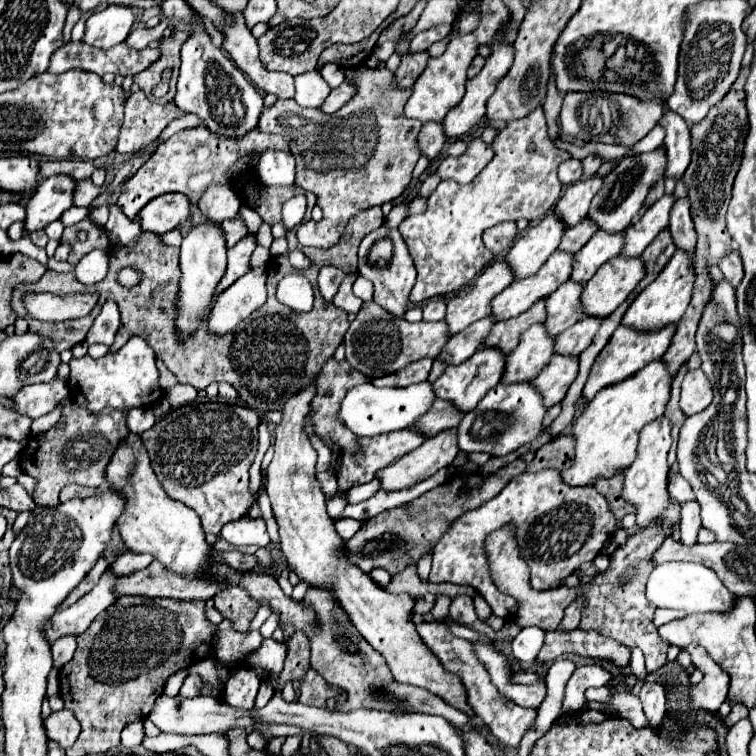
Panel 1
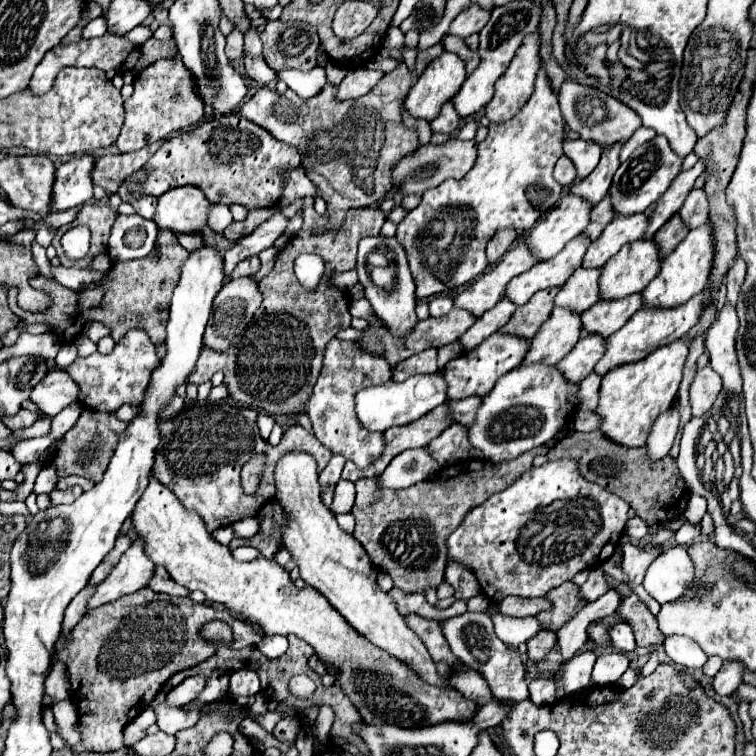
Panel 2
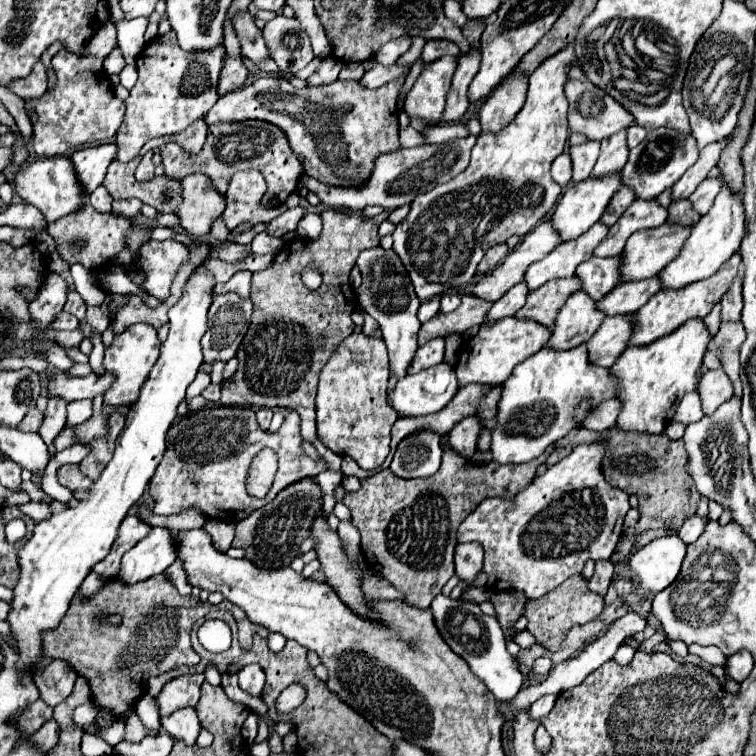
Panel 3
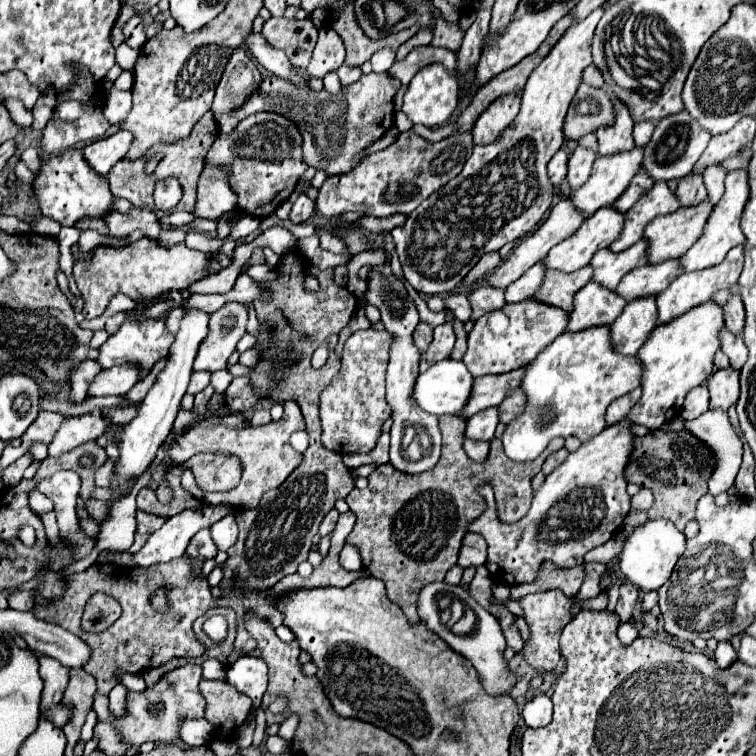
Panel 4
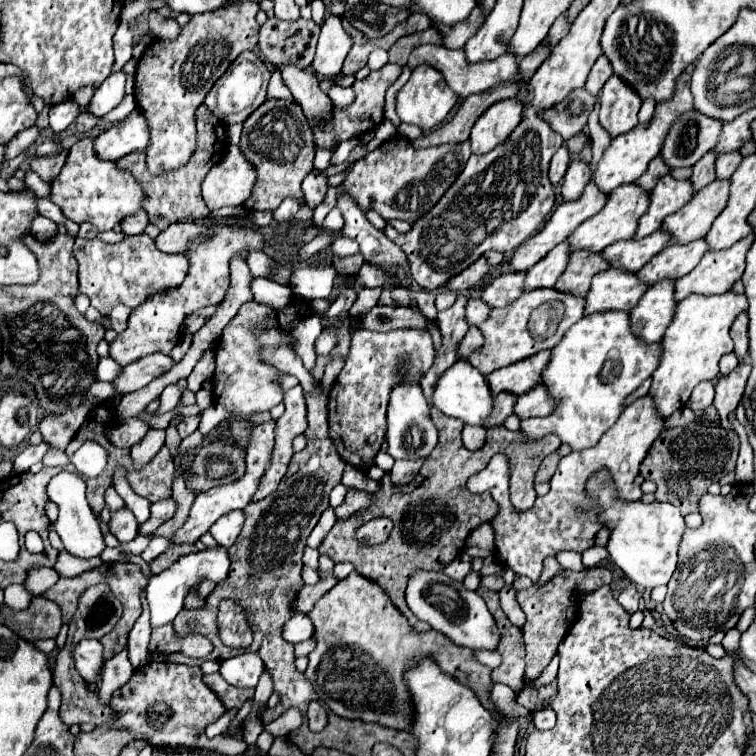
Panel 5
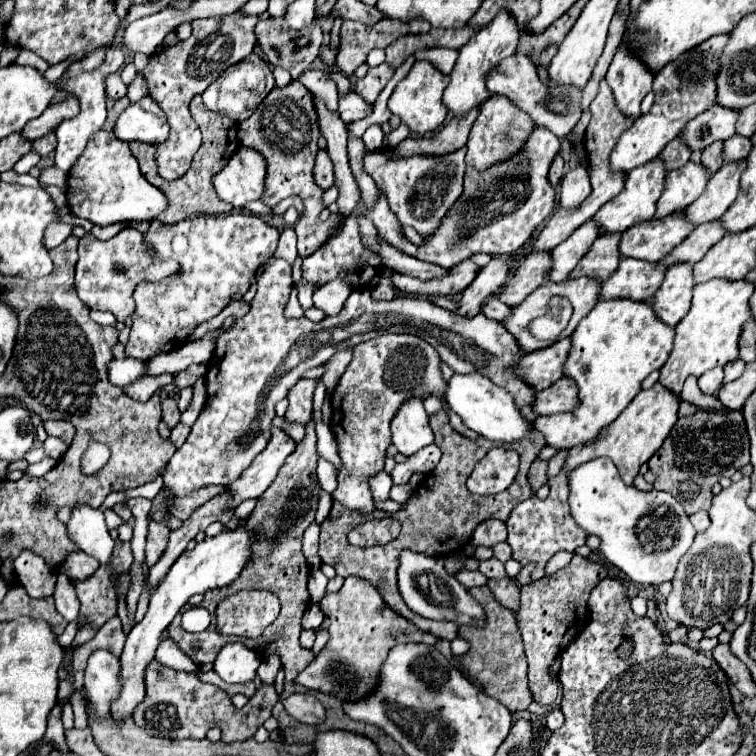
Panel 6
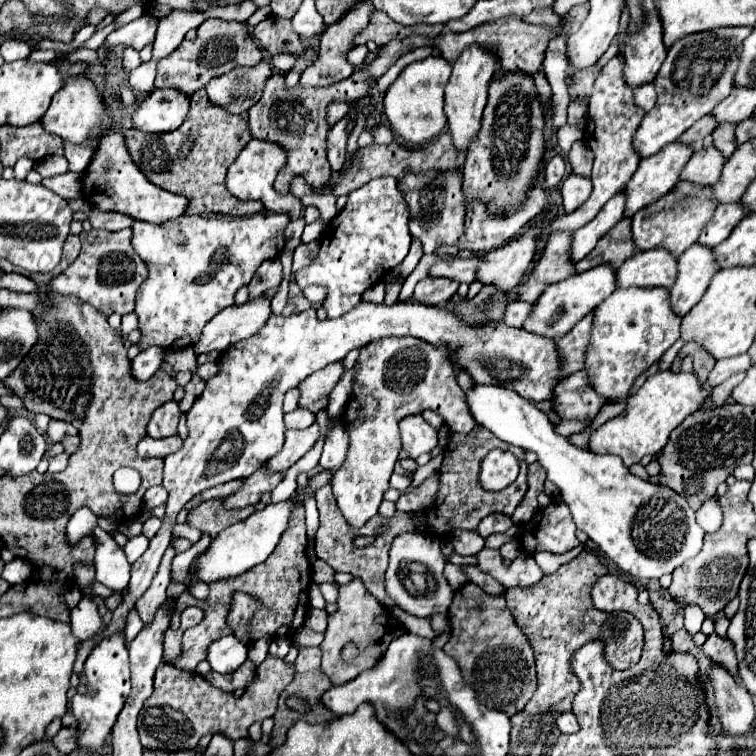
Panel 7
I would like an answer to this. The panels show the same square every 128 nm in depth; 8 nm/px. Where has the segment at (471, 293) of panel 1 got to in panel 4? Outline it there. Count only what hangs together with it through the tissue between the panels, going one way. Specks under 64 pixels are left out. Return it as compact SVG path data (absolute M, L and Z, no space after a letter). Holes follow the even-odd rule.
M568 198L568 200L560 200L560 202L552 208L552 212L550 212L550 216L546 218L546 222L544 222L534 234L530 234L528 238L524 238L524 240L520 242L520 246L516 246L516 248L512 250L512 254L504 260L504 264L500 264L498 268L494 268L494 272L488 276L488 284L490 284L490 286L496 286L496 288L506 288L508 284L512 284L512 282L518 280L528 268L532 268L536 262L544 260L552 246L556 246L558 242L566 240L572 232L576 232L576 228L580 228L580 224L582 224L584 220L586 220L586 216L572 204L570 198Z

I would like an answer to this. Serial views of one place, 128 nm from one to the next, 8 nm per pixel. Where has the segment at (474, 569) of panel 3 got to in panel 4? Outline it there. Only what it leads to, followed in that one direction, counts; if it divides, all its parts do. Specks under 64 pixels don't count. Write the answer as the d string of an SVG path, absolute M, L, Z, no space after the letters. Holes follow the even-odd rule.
M470 532L464 538L464 544L460 548L460 558L458 564L468 568L468 566L482 566L486 564L486 540L478 532Z

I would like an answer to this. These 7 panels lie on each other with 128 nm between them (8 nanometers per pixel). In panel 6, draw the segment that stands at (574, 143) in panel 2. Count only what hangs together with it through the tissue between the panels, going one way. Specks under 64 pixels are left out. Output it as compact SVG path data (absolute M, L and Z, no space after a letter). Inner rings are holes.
M574 168L562 178L562 194L560 204L562 208L576 208L584 198L590 196L590 180L586 168Z

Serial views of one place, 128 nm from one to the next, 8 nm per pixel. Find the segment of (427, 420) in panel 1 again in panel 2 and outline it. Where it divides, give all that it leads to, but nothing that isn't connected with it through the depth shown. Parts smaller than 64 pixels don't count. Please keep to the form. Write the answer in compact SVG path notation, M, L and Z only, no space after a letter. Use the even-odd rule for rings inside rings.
M468 396L464 400L452 400L450 408L452 408L452 418L460 424L464 424L466 428L470 428L476 420L476 412L482 404L482 396Z

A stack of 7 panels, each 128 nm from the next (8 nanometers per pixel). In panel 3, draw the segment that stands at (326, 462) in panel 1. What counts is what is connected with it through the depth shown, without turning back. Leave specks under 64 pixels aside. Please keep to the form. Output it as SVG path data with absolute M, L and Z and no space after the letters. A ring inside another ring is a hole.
M214 406L184 416L168 430L164 458L150 480L150 496L154 498L152 510L156 514L170 516L188 506L194 506L208 518L218 518L236 524L244 516L248 516L248 512L262 508L268 500L272 500L272 496L276 496L288 484L304 476L316 476L322 470L326 470L326 466L316 466L316 462L304 454L300 444L300 416L296 414L296 410L288 412L278 432L266 432L258 428L254 410L250 408ZM266 446L276 450L280 460L274 484L268 496L260 502L258 498L246 492L244 484L248 482L248 470L254 456Z

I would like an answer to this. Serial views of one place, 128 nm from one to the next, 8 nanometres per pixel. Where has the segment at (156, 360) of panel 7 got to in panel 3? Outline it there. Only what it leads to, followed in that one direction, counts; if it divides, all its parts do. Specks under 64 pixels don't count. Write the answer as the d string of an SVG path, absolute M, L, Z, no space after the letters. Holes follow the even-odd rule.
M54 346L52 350L44 352L44 356L50 360L52 368L62 370L62 372L68 372L68 370L76 364L72 358L68 358L68 356L66 356L66 350L64 350L64 348L60 348L60 346ZM72 400L67 405L67 419L66 424L68 426L74 426L74 424L80 424L84 420L88 420L92 414L92 400Z

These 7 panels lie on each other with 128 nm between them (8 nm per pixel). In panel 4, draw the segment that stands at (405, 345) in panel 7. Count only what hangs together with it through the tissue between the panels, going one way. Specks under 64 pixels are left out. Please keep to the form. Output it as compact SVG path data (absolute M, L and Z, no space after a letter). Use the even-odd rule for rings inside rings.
M420 322L418 326L416 326L416 330L414 330L414 344L420 348L420 352L424 354L426 350L428 350L428 346L430 346L430 342L432 342L433 337L433 328L430 328L428 324L424 324L424 322ZM358 330L344 344L342 368L332 378L330 386L320 398L322 444L340 454L368 454L380 436L384 420L390 418L390 408L384 398L384 376L390 360L390 346L394 336L386 330ZM464 438L464 450L466 454L476 460L476 462L482 462L488 454L488 442L484 440L472 440L472 438Z

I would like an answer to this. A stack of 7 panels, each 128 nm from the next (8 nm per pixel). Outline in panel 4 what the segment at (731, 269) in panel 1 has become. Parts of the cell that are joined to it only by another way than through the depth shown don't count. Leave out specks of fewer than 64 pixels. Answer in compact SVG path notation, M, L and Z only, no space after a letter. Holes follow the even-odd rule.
M734 294L726 304L724 304L724 324L732 334L742 334L744 332L744 304L740 294Z

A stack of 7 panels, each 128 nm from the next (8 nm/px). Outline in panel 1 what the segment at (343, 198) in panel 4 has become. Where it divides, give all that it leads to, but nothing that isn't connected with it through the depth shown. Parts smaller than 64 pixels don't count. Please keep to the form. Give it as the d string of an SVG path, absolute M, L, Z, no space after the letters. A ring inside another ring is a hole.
M474 138L468 142L468 148L460 158L452 156L442 158L436 174L442 180L450 178L460 184L468 184L484 168L484 164L488 164L490 158L492 158L492 148L486 142L482 142L482 138ZM268 150L260 158L260 168L256 170L264 186L290 186L296 188L296 162L290 152Z

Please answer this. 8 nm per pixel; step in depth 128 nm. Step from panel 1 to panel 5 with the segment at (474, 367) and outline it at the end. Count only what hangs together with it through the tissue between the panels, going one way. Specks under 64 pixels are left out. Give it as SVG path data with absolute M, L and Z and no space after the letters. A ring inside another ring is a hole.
M536 288L536 290L526 292L526 294L520 296L516 302L512 302L512 304L508 304L508 306L504 306L504 308L494 308L494 310L492 310L492 316L490 316L488 320L484 320L484 324L480 324L480 330L484 332L486 342L484 342L484 348L482 348L480 352L472 354L470 364L476 366L484 376L488 376L488 374L494 372L496 368L502 368L502 366L514 364L514 362L518 362L518 360L524 360L524 358L528 358L528 356L540 352L540 350L554 348L554 346L562 340L564 332L566 332L574 322L578 322L578 320L584 316L584 304L586 304L584 298L580 298L580 296L572 294L572 292L558 292L556 288ZM548 300L560 300L560 302L564 302L564 306L566 306L564 320L560 322L558 332L556 332L552 338L548 338L548 340L544 340L544 342L536 342L534 338L528 336L528 330L526 330L528 316L530 316L530 312L532 312L534 308L538 308L540 304L544 304L544 302L548 302Z

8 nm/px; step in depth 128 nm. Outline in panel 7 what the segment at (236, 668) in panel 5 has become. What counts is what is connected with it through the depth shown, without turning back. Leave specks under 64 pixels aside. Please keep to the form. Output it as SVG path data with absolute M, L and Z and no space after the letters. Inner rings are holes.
M222 636L208 646L208 662L214 672L234 672L248 658L248 646L234 636Z

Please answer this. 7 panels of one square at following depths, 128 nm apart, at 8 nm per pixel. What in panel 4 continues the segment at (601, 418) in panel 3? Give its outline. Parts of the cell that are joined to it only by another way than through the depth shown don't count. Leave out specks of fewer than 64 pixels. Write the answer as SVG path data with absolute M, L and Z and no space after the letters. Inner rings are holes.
M636 388L636 390L632 390L632 392L620 396L618 400L614 400L614 402L608 406L608 410L606 410L606 422L608 422L608 424L616 424L616 422L620 422L620 418L626 418L628 412L632 410L632 406L638 402L640 396L642 396L642 390Z

